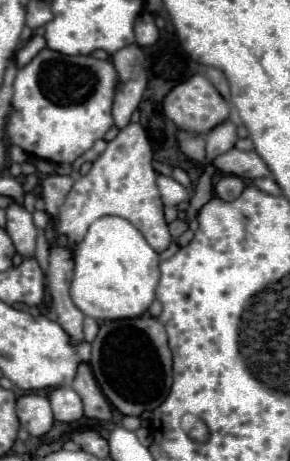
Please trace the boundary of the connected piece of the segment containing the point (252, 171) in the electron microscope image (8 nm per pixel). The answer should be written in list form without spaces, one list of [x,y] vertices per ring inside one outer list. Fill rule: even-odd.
[[[231,148],[229,152],[217,156],[213,164],[225,174],[235,174],[235,176],[241,176],[245,180],[271,176],[271,172],[265,166],[265,162],[261,160],[261,156],[257,152],[253,152],[253,150],[251,152],[243,152],[243,150]]]

